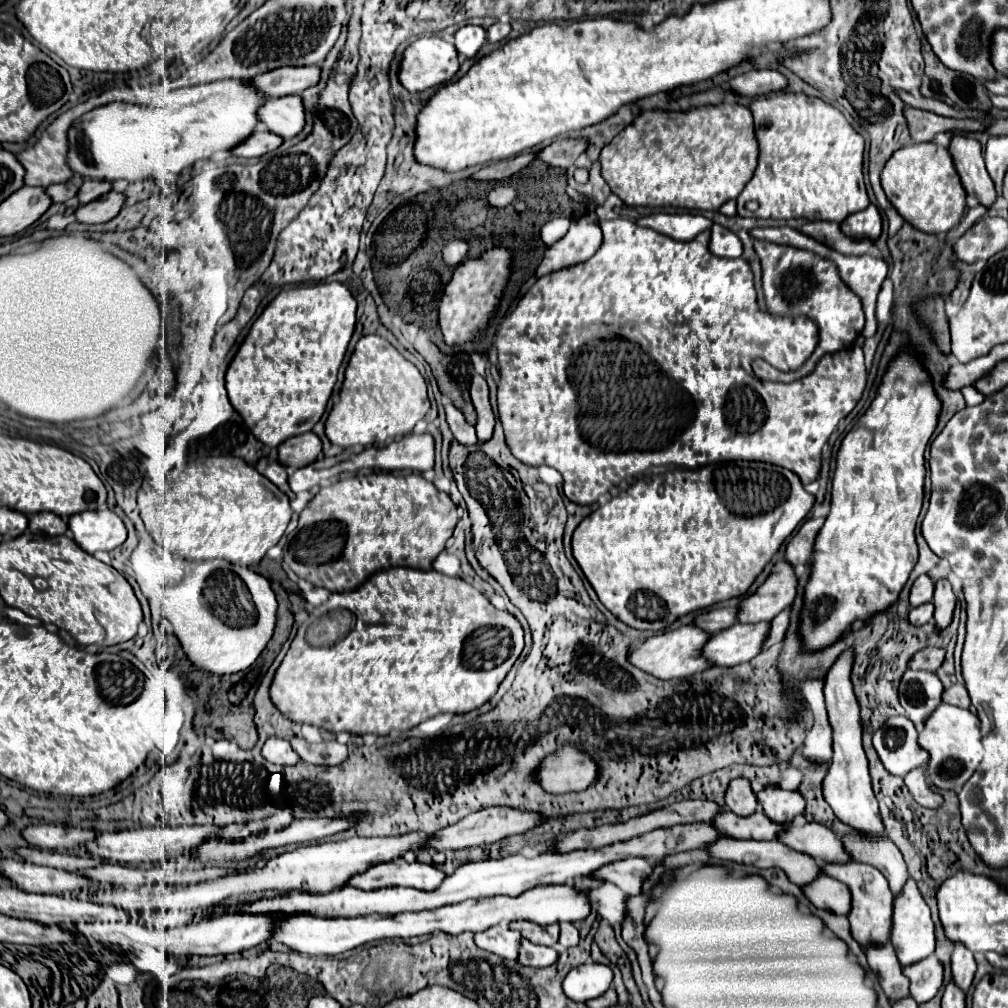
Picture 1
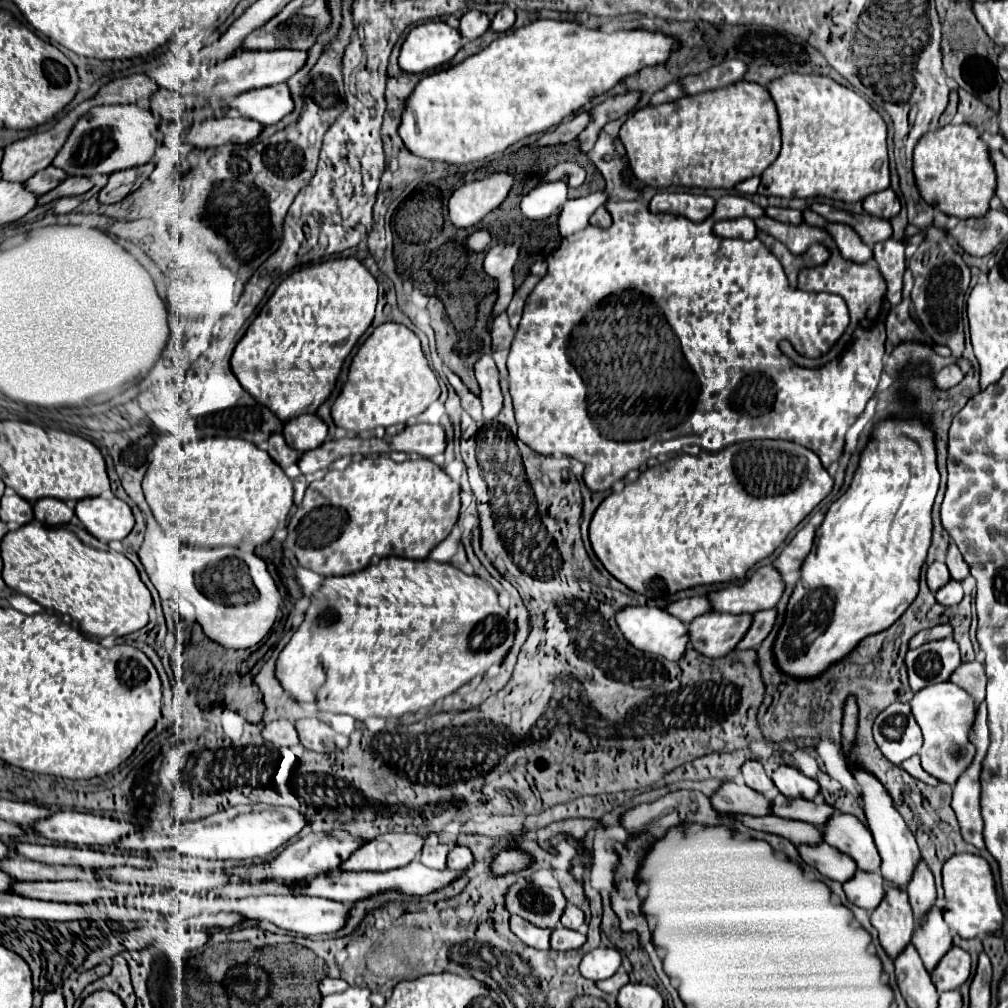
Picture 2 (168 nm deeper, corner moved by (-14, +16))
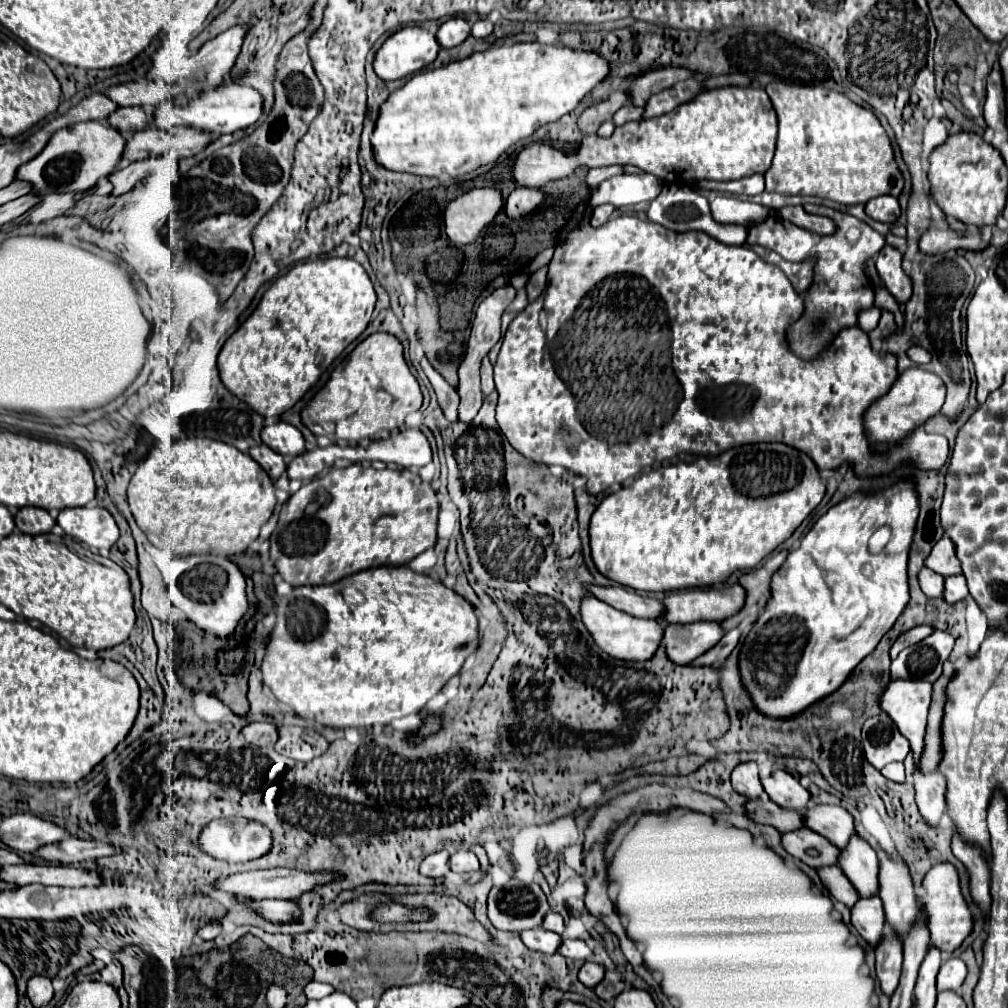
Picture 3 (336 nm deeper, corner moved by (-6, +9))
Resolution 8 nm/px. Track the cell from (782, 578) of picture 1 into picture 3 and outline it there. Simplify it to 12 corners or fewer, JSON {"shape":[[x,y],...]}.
{"shape":[[740,585],[672,593],[656,621],[722,621],[744,605]]}

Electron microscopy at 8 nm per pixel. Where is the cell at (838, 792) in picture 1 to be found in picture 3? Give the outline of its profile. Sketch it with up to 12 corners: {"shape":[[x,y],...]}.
{"shape":[[880,853],[880,899],[898,937],[914,927],[916,893],[904,861]]}

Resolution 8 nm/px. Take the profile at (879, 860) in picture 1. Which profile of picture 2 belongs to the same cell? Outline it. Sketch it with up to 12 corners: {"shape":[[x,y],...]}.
{"shape":[[924,860],[914,868],[906,892],[914,920],[936,902],[934,876]]}

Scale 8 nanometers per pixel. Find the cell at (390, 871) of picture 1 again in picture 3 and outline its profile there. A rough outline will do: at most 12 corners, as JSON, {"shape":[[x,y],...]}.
{"shape":[[458,851],[450,857],[456,873],[478,871],[480,861],[472,851]]}

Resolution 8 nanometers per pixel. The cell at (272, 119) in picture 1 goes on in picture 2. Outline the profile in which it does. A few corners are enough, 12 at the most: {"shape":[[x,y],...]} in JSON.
{"shape":[[286,82],[250,90],[232,110],[276,124],[294,110]]}

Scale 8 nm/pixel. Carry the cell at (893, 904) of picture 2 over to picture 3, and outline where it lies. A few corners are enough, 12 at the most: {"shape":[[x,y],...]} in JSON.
{"shape":[[884,937],[876,947],[876,973],[884,995],[898,987],[902,939]]}

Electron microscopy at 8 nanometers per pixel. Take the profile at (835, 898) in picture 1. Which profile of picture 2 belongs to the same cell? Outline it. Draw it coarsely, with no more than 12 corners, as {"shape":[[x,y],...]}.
{"shape":[[880,872],[846,880],[850,904],[872,912],[884,898]]}

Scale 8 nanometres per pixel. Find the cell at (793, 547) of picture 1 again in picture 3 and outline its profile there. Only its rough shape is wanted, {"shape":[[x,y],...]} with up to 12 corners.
{"shape":[[776,553],[758,569],[742,575],[746,607],[724,619],[724,631],[760,615],[770,597],[770,577],[786,559]]}

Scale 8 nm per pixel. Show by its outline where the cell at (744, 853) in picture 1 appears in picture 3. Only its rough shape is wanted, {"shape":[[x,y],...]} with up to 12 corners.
{"shape":[[820,867],[824,887],[848,909],[860,899],[840,867]]}

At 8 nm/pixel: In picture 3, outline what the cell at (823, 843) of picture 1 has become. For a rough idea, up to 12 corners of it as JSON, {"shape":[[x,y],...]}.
{"shape":[[854,835],[840,867],[860,897],[878,895],[876,851]]}

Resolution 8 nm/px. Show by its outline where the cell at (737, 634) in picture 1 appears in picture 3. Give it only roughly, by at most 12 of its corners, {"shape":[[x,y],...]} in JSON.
{"shape":[[670,623],[666,655],[690,663],[724,635],[718,623]]}

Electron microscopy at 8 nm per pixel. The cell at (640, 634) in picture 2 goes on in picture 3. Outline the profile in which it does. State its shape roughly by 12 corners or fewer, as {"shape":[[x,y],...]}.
{"shape":[[582,597],[594,643],[616,659],[650,659],[664,629]]}

